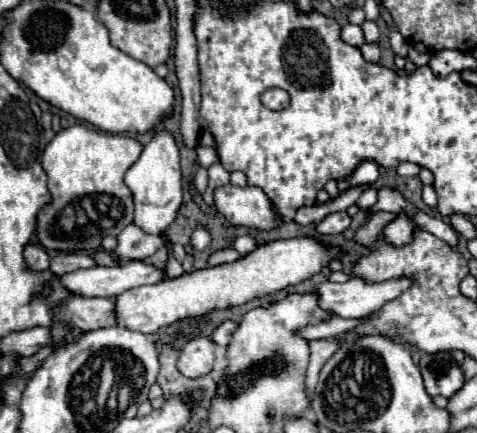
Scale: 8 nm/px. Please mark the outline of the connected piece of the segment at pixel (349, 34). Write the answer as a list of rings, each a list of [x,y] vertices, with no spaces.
[[[344,25],[342,27],[342,41],[344,43],[350,43],[350,45],[354,45],[354,47],[362,47],[362,43],[364,43],[364,33],[362,33],[362,27],[358,27],[358,25]]]

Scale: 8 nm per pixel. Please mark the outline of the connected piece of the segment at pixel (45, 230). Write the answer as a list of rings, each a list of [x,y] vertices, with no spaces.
[[[74,125],[56,133],[42,155],[42,167],[48,175],[48,191],[52,195],[52,203],[38,213],[36,233],[40,243],[46,249],[70,253],[84,249],[86,253],[94,253],[100,249],[102,237],[116,237],[126,225],[130,225],[134,221],[134,203],[132,191],[124,185],[124,173],[130,169],[130,165],[136,163],[140,153],[142,145],[130,135],[112,134],[85,125]]]

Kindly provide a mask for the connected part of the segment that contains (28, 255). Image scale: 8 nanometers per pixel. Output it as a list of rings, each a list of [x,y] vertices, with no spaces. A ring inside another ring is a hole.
[[[30,243],[26,245],[24,249],[24,259],[26,263],[36,269],[36,271],[42,271],[42,269],[48,269],[48,263],[50,263],[50,255],[44,251],[44,247],[40,243]]]

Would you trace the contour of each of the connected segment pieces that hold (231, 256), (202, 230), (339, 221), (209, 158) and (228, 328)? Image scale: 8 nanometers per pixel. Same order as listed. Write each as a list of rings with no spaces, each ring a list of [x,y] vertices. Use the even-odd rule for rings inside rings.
[[[225,249],[214,252],[208,259],[209,266],[218,266],[223,263],[231,263],[243,257],[242,254],[234,249]]]
[[[198,225],[190,235],[190,245],[196,251],[204,251],[210,245],[210,241],[212,241],[212,237],[210,237],[210,231],[206,229],[206,225]]]
[[[330,213],[328,217],[324,217],[320,223],[316,223],[316,231],[320,235],[334,235],[334,233],[342,233],[350,227],[350,217],[348,213]]]
[[[198,145],[198,147],[196,147],[196,153],[198,153],[198,163],[200,163],[200,167],[208,169],[208,167],[214,163],[214,155],[216,155],[216,149],[214,149],[214,147],[202,147],[202,145]]]
[[[224,321],[224,323],[216,329],[216,333],[212,335],[212,341],[214,341],[216,345],[220,345],[220,347],[228,347],[234,331],[236,331],[236,323],[234,323],[234,321]]]

